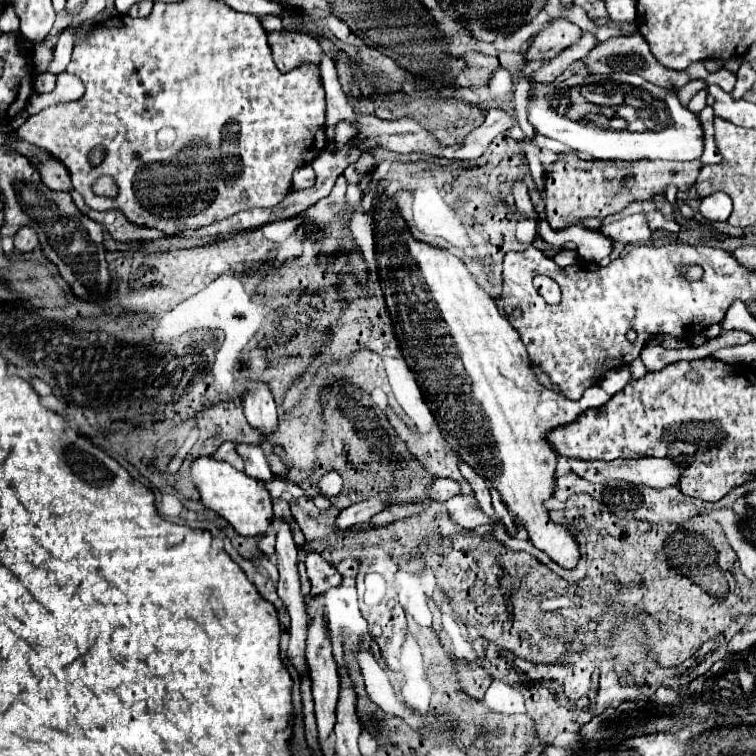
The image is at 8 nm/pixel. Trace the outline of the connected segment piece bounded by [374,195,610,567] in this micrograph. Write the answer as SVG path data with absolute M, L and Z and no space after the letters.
M384 195L384 201L386 213L382 219L376 219L374 225L376 261L380 267L378 275L402 353L416 377L418 387L426 395L426 403L438 421L442 435L464 461L468 461L486 481L490 481L500 491L510 515L518 517L520 525L528 531L530 541L538 549L542 549L560 567L576 567L580 551L574 537L564 527L550 523L548 511L542 507L542 503L550 499L554 491L556 471L556 453L546 443L546 433L558 425L574 421L588 409L606 405L606 401L610 401L610 395L600 385L594 385L586 389L578 401L570 401L560 393L542 387L534 379L528 353L518 331L498 311L496 301L478 285L464 261L452 255L448 249L414 239L396 205L396 199Z

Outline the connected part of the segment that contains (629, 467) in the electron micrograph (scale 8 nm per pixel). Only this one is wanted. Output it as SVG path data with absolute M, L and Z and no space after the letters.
M638 457L638 459L618 459L618 461L582 461L582 459L570 459L570 467L576 475L584 477L592 483L606 483L606 481L626 481L632 485L648 485L654 489L664 489L678 483L678 477L682 475L682 469L690 465L688 457Z

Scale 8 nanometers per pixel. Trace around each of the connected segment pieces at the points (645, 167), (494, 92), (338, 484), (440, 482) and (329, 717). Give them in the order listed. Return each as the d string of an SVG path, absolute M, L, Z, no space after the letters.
M558 153L554 169L546 177L546 219L552 229L564 229L564 221L580 217L604 219L620 213L632 201L648 201L654 195L664 195L668 185L688 191L698 177L698 161L584 161L574 153Z
M500 67L496 69L490 79L488 79L488 91L490 91L490 97L500 105L500 107L506 107L510 105L510 97L514 93L514 81L512 81L512 75L508 69Z
M328 469L318 481L316 481L316 489L324 495L324 497L334 497L342 491L342 477L336 469Z
M436 479L432 489L428 491L428 495L438 501L448 501L458 493L460 493L460 483L454 479Z
M322 611L316 613L316 617L308 625L308 639L306 639L306 659L310 665L310 679L312 679L312 697L314 697L314 709L316 709L316 725L318 725L318 743L324 743L328 735L334 731L336 725L336 703L340 693L340 675L336 669L336 661L332 657L332 645L330 645L330 633L324 627Z

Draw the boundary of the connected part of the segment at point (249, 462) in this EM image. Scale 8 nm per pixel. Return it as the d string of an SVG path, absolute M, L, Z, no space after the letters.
M237 444L236 451L240 453L240 457L244 459L246 463L246 475L258 479L258 481L272 481L274 479L274 473L266 461L266 453L260 445L251 444Z

